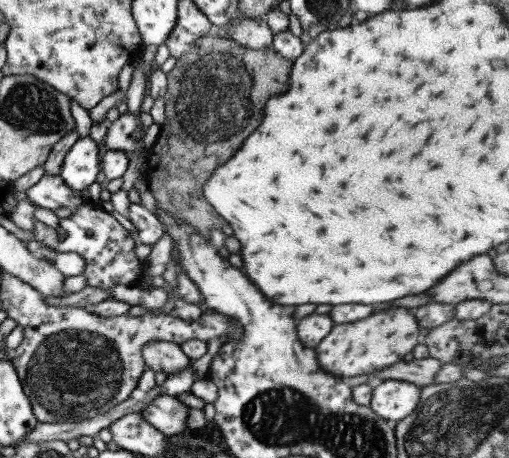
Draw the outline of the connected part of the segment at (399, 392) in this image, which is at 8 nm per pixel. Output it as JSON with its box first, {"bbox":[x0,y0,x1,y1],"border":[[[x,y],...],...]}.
{"bbox":[369,379,420,423],"border":[[[387,379],[371,393],[369,408],[381,419],[396,423],[417,407],[420,389],[405,380]]]}

